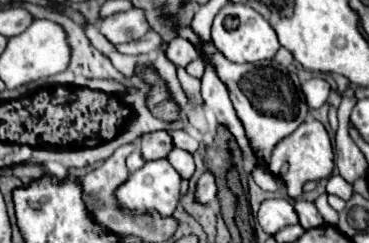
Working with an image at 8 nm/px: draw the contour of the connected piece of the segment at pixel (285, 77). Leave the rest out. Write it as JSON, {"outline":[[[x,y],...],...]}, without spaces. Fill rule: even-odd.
{"outline":[[[207,44],[203,48],[209,54],[209,60],[215,64],[215,70],[223,84],[229,90],[233,108],[243,122],[245,136],[249,136],[249,146],[257,156],[265,156],[269,160],[273,148],[289,136],[309,114],[309,106],[305,104],[305,94],[301,92],[301,84],[297,74],[285,66],[273,66],[271,60],[263,60],[257,64],[235,64],[227,60],[215,46]]]}

